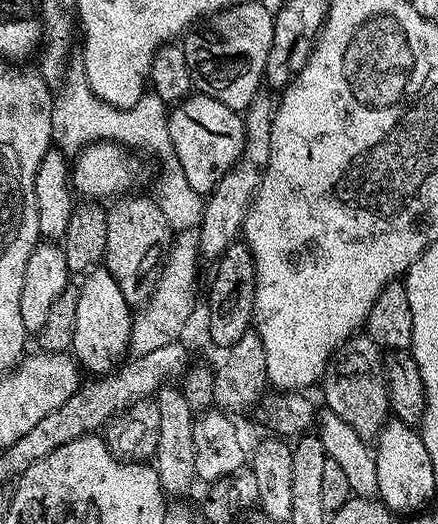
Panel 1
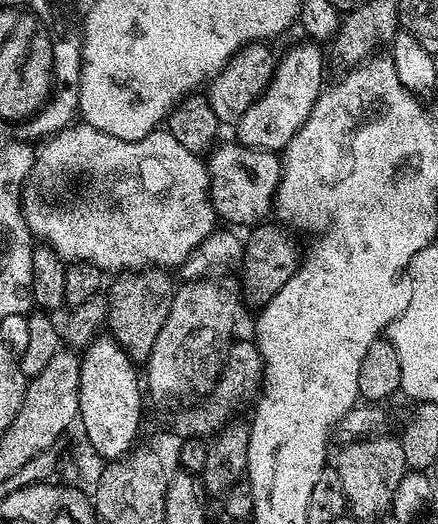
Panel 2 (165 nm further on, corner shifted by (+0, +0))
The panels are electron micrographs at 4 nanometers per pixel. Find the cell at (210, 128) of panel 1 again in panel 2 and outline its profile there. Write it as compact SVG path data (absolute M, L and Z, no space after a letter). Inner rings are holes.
M231 140L226 144L219 143L207 157L209 169L209 192L217 217L221 221L242 226L254 226L271 213L277 184L281 178L283 161L275 151L251 148Z

